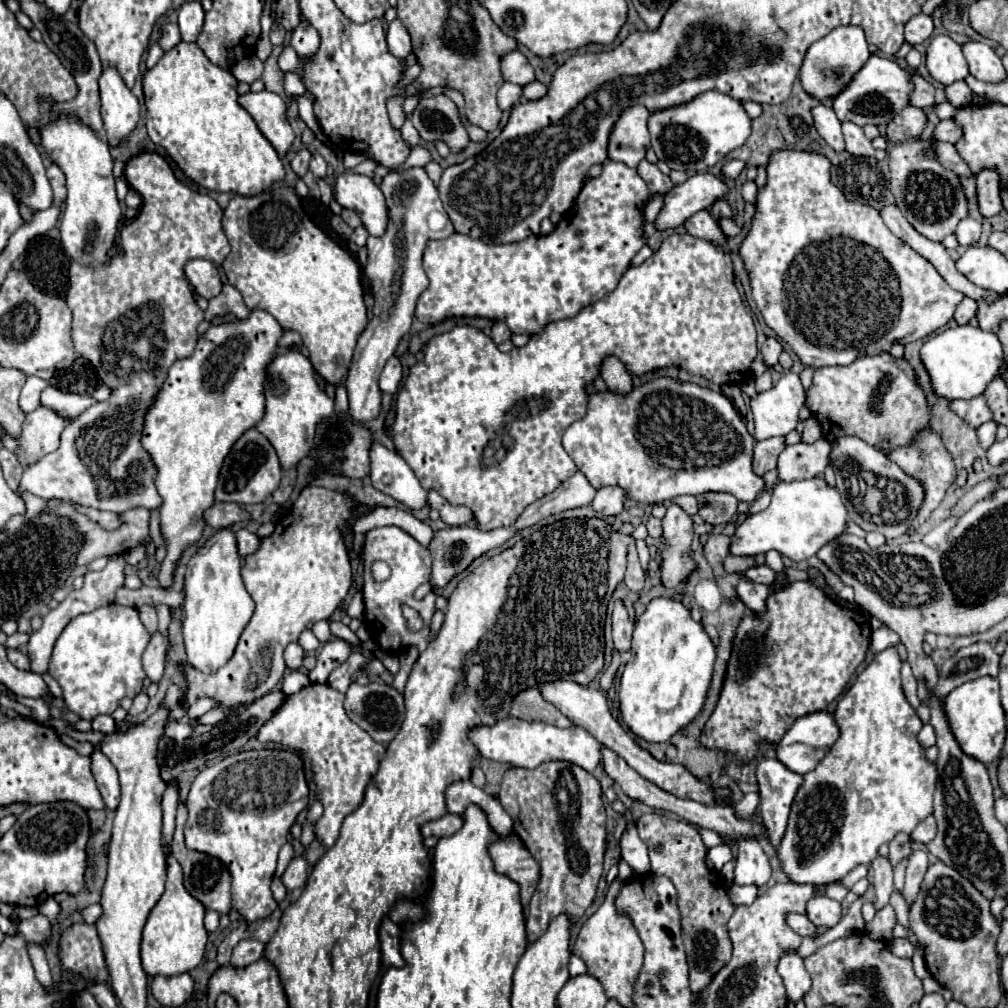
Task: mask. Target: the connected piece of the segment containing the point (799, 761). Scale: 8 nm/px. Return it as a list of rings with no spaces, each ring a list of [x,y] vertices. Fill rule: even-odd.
[[[828,712],[802,716],[792,724],[776,746],[776,758],[792,772],[806,774],[818,766],[838,736],[836,722]]]

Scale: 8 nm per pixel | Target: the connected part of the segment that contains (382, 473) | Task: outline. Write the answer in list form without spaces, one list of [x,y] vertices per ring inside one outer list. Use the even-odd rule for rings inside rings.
[[[372,442],[370,446],[370,478],[374,488],[410,510],[428,506],[428,492],[420,486],[416,474],[394,450],[384,448],[380,442]]]

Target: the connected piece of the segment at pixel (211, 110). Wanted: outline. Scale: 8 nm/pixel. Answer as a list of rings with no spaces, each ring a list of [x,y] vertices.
[[[180,42],[150,68],[142,78],[144,104],[146,104],[146,128],[148,136],[156,146],[162,146],[178,168],[192,178],[196,184],[212,192],[232,192],[242,196],[252,196],[252,192],[264,192],[274,182],[284,178],[284,166],[272,148],[272,144],[262,136],[254,118],[238,104],[236,94],[238,80],[230,70],[212,64],[198,44]]]

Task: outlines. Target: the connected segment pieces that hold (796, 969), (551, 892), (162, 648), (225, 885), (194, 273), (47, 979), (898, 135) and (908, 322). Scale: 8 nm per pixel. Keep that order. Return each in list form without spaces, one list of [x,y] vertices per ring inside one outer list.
[[[796,952],[784,954],[778,964],[778,974],[784,980],[786,986],[786,998],[790,1004],[796,1004],[804,998],[804,994],[810,990],[812,980],[804,968],[802,958]]]
[[[544,762],[534,770],[508,770],[504,774],[498,800],[512,818],[512,832],[522,840],[526,850],[540,864],[540,880],[532,894],[526,916],[528,942],[532,944],[546,932],[548,924],[560,914],[566,914],[570,924],[576,924],[596,896],[606,852],[606,810],[602,802],[602,788],[590,772],[576,764]]]
[[[156,632],[150,638],[150,644],[142,656],[142,668],[152,682],[160,682],[164,674],[164,660],[166,660],[166,638],[160,632]]]
[[[178,804],[178,816],[176,816],[176,832],[174,832],[174,842],[172,842],[172,854],[176,856],[176,860],[180,862],[182,870],[184,870],[184,886],[186,890],[204,904],[204,908],[208,910],[216,910],[220,914],[228,914],[232,904],[230,904],[230,872],[228,868],[214,856],[202,854],[202,852],[192,852],[184,846],[184,824],[186,824],[186,806]]]
[[[188,260],[184,266],[184,274],[194,290],[206,300],[218,296],[222,290],[218,268],[208,260]]]
[[[30,944],[28,952],[30,952],[30,958],[32,958],[34,970],[36,970],[36,978],[40,980],[40,984],[44,984],[46,988],[50,988],[52,986],[52,974],[50,974],[44,950],[40,946],[36,946],[36,944]]]
[[[906,106],[886,124],[886,138],[890,142],[906,142],[918,136],[926,126],[926,116],[920,108]]]
[[[774,150],[770,154],[768,166],[766,166],[766,172],[768,172],[766,184],[762,188],[758,188],[758,194],[756,194],[756,204],[754,204],[756,212],[754,212],[754,218],[752,218],[750,232],[740,244],[740,256],[742,256],[744,268],[746,268],[748,278],[750,278],[752,298],[754,298],[764,322],[776,332],[776,336],[782,342],[786,342],[792,348],[792,352],[800,358],[800,362],[804,366],[810,366],[810,368],[848,366],[856,358],[890,352],[894,342],[908,344],[908,342],[916,342],[920,338],[926,338],[926,336],[940,330],[942,326],[946,326],[952,320],[954,310],[956,310],[958,302],[962,300],[962,292],[956,292],[954,288],[950,288],[946,284],[946,280],[936,272],[936,268],[924,256],[920,256],[908,244],[904,244],[904,240],[900,240],[898,236],[892,236],[892,232],[888,232],[888,226],[880,220],[880,214],[878,214],[876,208],[872,208],[868,204],[862,204],[862,202],[850,202],[842,194],[842,190],[832,184],[830,168],[832,168],[832,162],[824,154],[818,154],[818,152]]]

